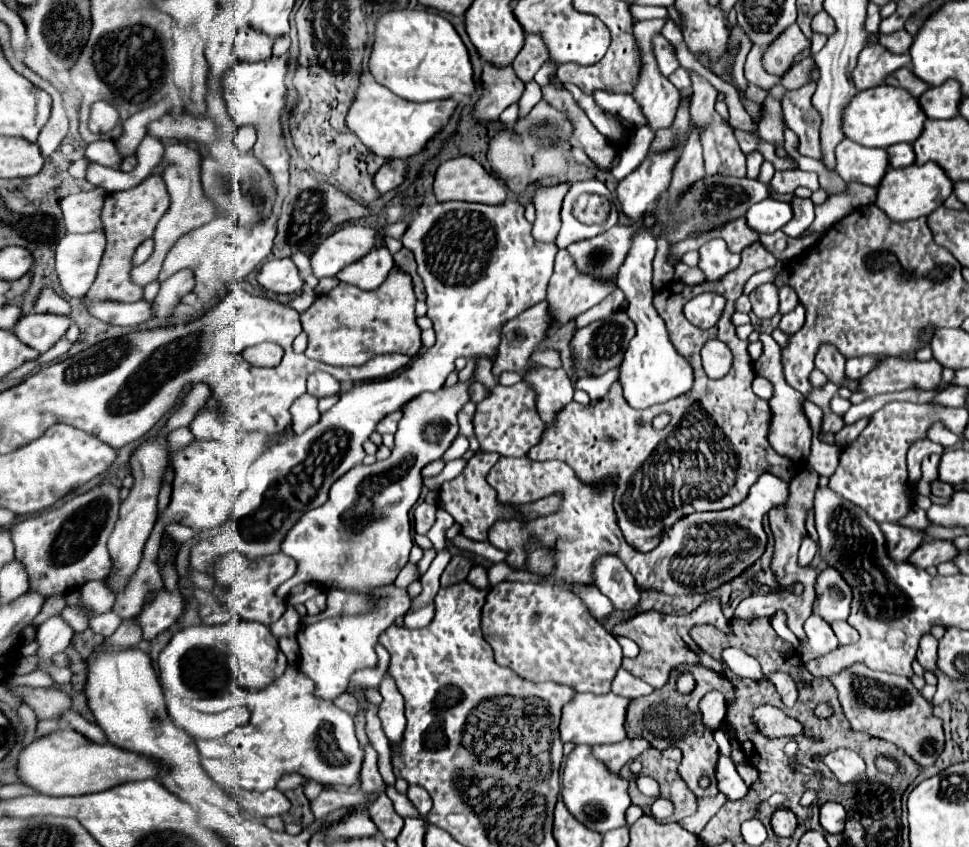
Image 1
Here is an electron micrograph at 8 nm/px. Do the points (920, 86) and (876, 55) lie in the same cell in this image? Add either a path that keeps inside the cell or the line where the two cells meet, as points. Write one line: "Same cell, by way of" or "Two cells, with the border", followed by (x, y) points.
Two cells, with the border (884, 83), (884, 79), (886, 77), (889, 77), (893, 72), (896, 72), (897, 70), (900, 70), (904, 67), (910, 67)

